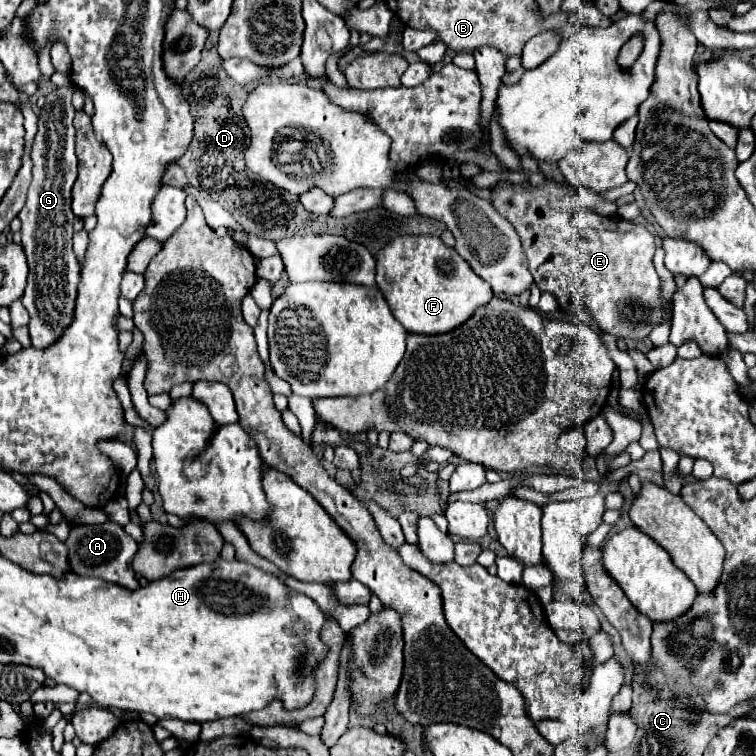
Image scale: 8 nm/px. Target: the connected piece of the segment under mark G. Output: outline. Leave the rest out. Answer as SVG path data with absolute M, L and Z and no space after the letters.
M72 85L56 87L46 95L46 103L40 109L38 133L32 143L32 183L28 199L18 219L22 221L22 249L28 257L30 275L22 303L30 313L30 339L34 347L48 347L62 335L74 317L74 299L78 295L80 261L72 251L72 223L74 213L70 209L70 191L76 181L76 153L74 153L74 113Z

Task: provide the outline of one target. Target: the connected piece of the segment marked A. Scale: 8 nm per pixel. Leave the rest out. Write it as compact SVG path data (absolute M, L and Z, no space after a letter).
M110 521L104 525L74 525L70 529L70 537L66 541L68 547L68 559L74 573L84 577L96 577L108 583L116 583L120 587L126 587L130 591L138 589L136 573L132 569L132 559L138 551L136 541L124 531L122 525Z

